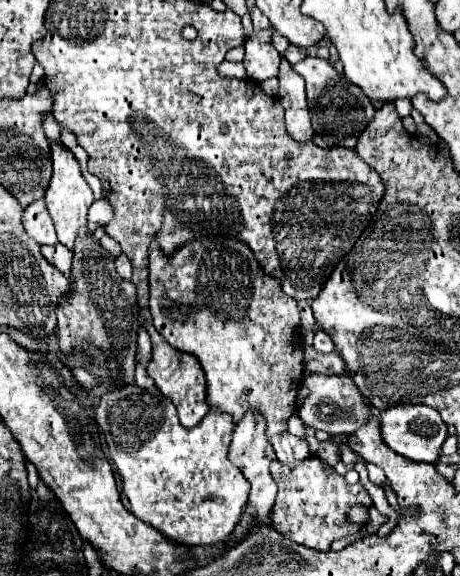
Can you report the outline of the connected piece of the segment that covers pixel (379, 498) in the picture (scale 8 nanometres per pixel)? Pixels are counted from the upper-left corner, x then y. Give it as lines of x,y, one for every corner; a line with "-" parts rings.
356,462
354,464
354,469
359,473
359,481
365,488
365,490
367,490
369,496
372,498
376,509
381,514
388,517
388,521
386,522
386,524
382,524
382,526
380,526
378,534
384,534
384,532
388,534
388,532
390,532
390,530
392,530
392,528
394,528
394,526
396,526
398,522
398,512
393,509
388,503
386,496
382,491
383,489
370,481
367,469
365,468
363,463

